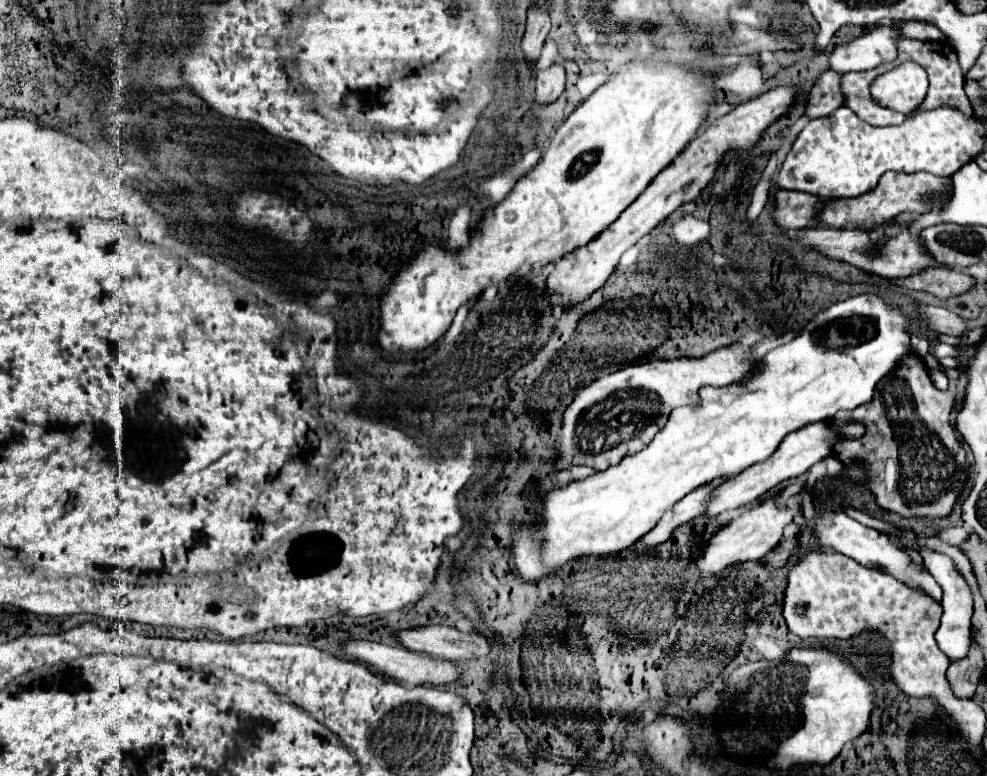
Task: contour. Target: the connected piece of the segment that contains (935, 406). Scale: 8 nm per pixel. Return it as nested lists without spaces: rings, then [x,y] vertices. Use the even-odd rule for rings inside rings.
[[[909,355],[901,365],[901,371],[889,375],[877,385],[877,395],[873,403],[863,407],[861,421],[867,427],[867,433],[859,439],[839,441],[833,449],[833,455],[845,463],[853,465],[853,459],[865,463],[865,469],[851,469],[851,479],[863,481],[865,487],[875,495],[877,505],[889,511],[899,513],[901,517],[917,517],[917,519],[943,519],[953,511],[965,483],[967,483],[967,453],[963,451],[963,443],[959,439],[957,429],[951,423],[951,411],[955,407],[953,391],[939,391],[921,361],[919,355]]]

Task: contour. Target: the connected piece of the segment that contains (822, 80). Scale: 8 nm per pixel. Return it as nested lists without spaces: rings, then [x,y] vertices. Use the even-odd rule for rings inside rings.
[[[829,69],[817,79],[813,91],[807,97],[807,115],[811,119],[825,117],[837,109],[837,93],[841,93],[841,77],[843,73]]]

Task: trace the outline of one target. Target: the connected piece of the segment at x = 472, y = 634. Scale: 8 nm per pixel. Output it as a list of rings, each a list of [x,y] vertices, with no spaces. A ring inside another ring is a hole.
[[[445,625],[399,631],[395,639],[411,651],[423,651],[443,659],[481,659],[487,657],[491,649],[485,635],[477,631],[459,631]]]

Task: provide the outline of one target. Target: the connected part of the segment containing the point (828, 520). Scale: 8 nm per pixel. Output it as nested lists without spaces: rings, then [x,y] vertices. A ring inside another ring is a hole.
[[[823,511],[817,519],[817,527],[815,533],[819,537],[819,541],[823,545],[833,547],[837,553],[847,555],[851,559],[855,559],[857,563],[865,565],[865,567],[875,567],[881,569],[885,573],[891,573],[897,581],[901,581],[903,585],[911,587],[911,589],[921,589],[925,595],[929,595],[935,601],[941,601],[941,587],[937,585],[937,581],[933,579],[933,575],[929,575],[929,571],[925,571],[921,565],[917,565],[895,541],[891,541],[885,533],[879,533],[871,527],[861,525],[859,521],[851,519],[845,513],[833,513],[833,511]]]

